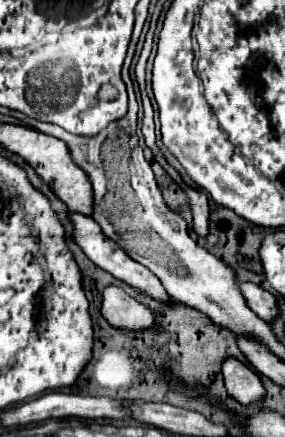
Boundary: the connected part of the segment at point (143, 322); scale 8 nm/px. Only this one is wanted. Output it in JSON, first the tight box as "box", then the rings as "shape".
{"box":[102,286,154,330],"shape":[[[106,286],[102,292],[102,316],[116,328],[142,330],[154,326],[154,314],[120,286]]]}

